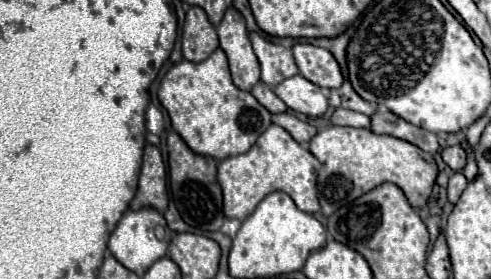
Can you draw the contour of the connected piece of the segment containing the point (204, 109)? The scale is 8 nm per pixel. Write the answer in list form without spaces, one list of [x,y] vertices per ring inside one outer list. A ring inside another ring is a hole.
[[[217,49],[201,63],[181,61],[173,65],[159,87],[159,101],[171,117],[173,129],[199,155],[225,159],[247,153],[257,137],[271,125],[271,113],[249,93],[231,81],[227,57]]]

